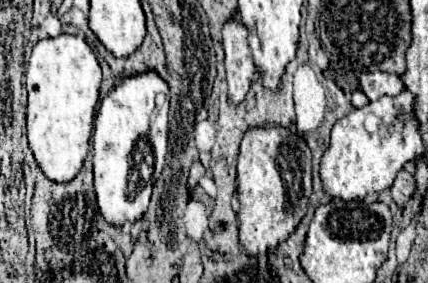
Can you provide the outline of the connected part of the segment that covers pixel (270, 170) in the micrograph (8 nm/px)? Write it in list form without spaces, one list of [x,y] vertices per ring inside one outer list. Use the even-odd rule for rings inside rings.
[[[253,128],[241,142],[237,162],[239,242],[247,256],[275,252],[303,220],[311,196],[311,152],[307,142],[287,128]]]

